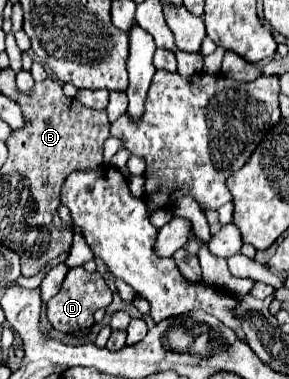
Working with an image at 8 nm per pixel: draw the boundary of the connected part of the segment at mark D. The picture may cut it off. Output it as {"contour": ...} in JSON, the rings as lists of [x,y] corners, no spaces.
{"contour":[[[74,267],[68,271],[62,289],[48,301],[48,321],[54,329],[62,333],[74,333],[84,331],[94,325],[94,313],[102,307],[108,307],[112,303],[112,291],[108,289],[104,277],[94,271],[88,273],[84,267]]]}

